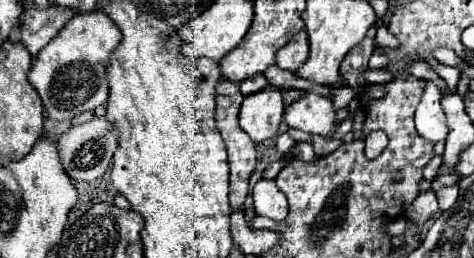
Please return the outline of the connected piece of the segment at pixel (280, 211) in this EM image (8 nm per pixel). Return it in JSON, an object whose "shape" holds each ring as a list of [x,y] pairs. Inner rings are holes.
{"shape":[[[259,180],[253,188],[253,208],[259,216],[273,220],[283,220],[289,214],[289,204],[285,194],[275,186],[273,180]]]}

